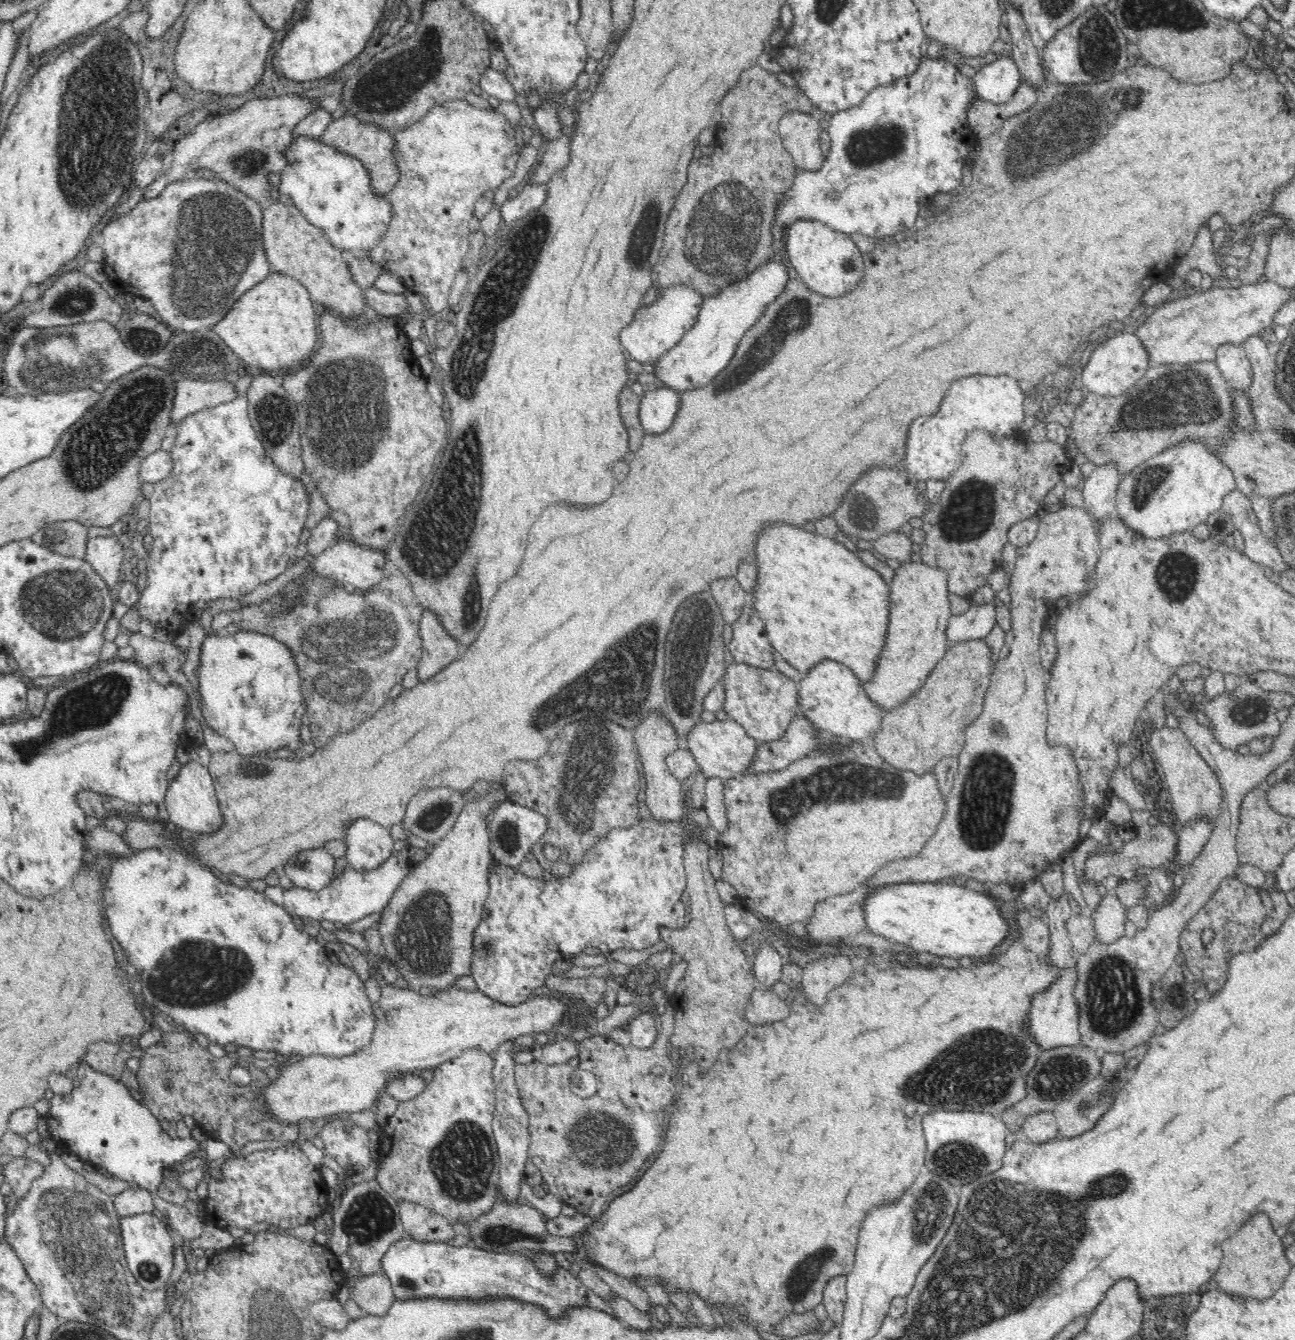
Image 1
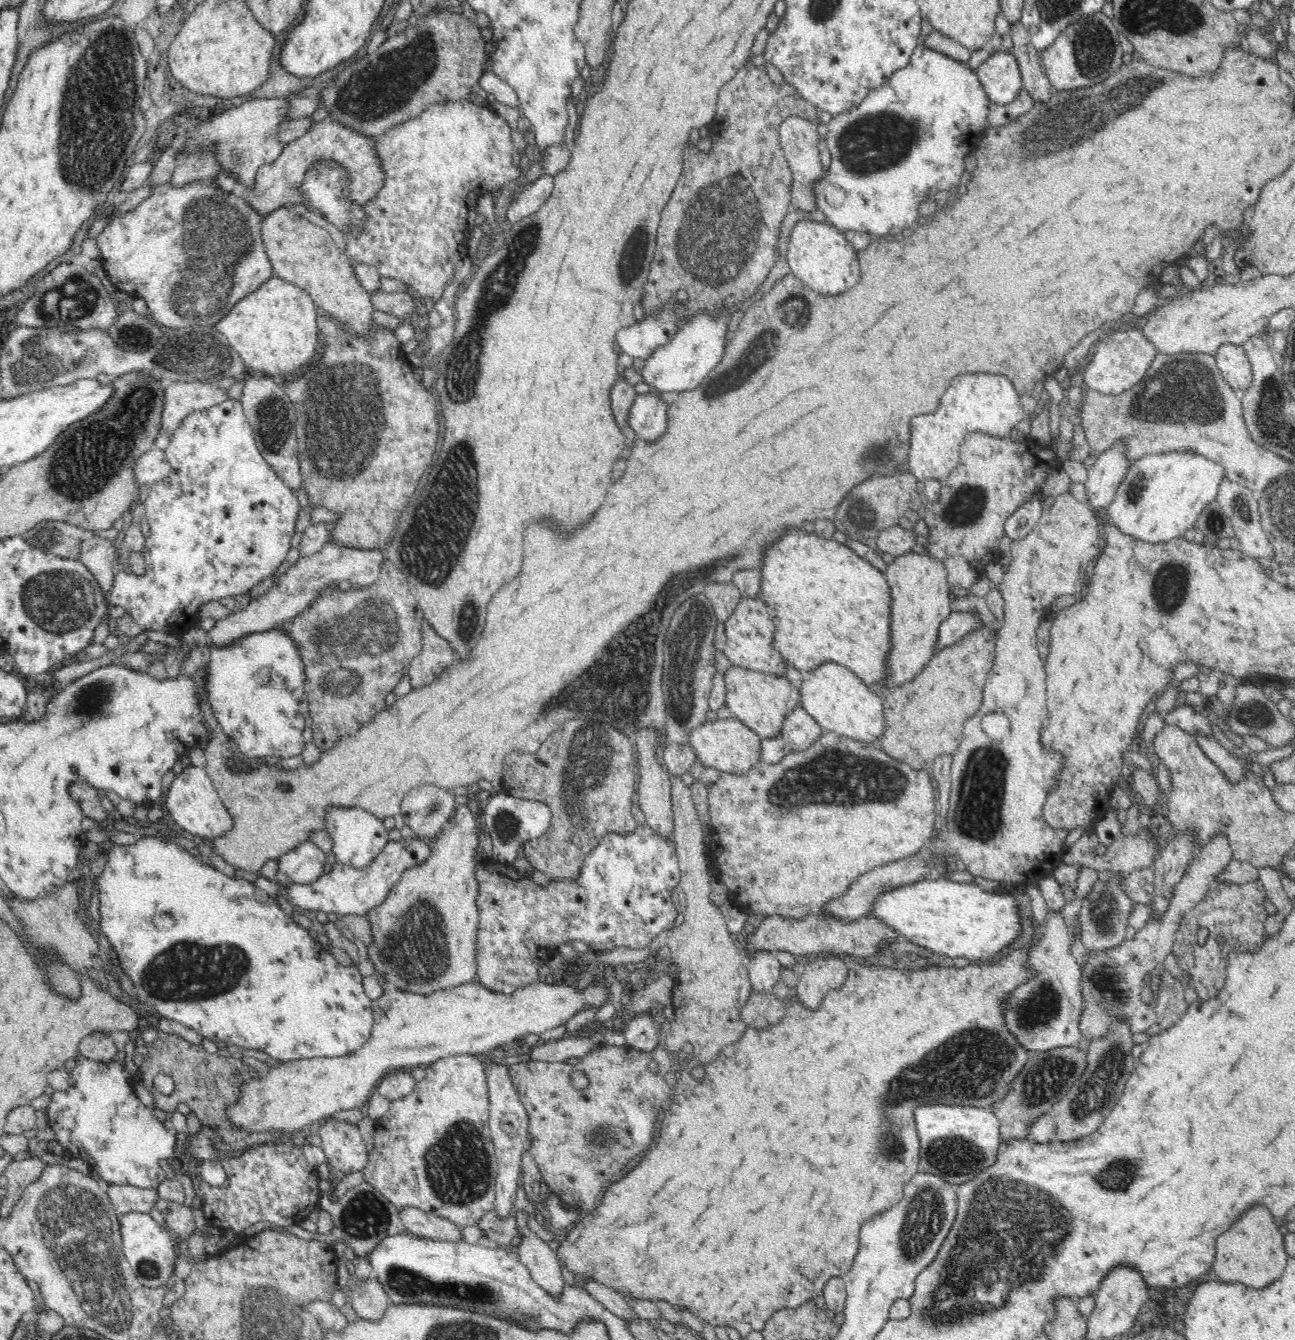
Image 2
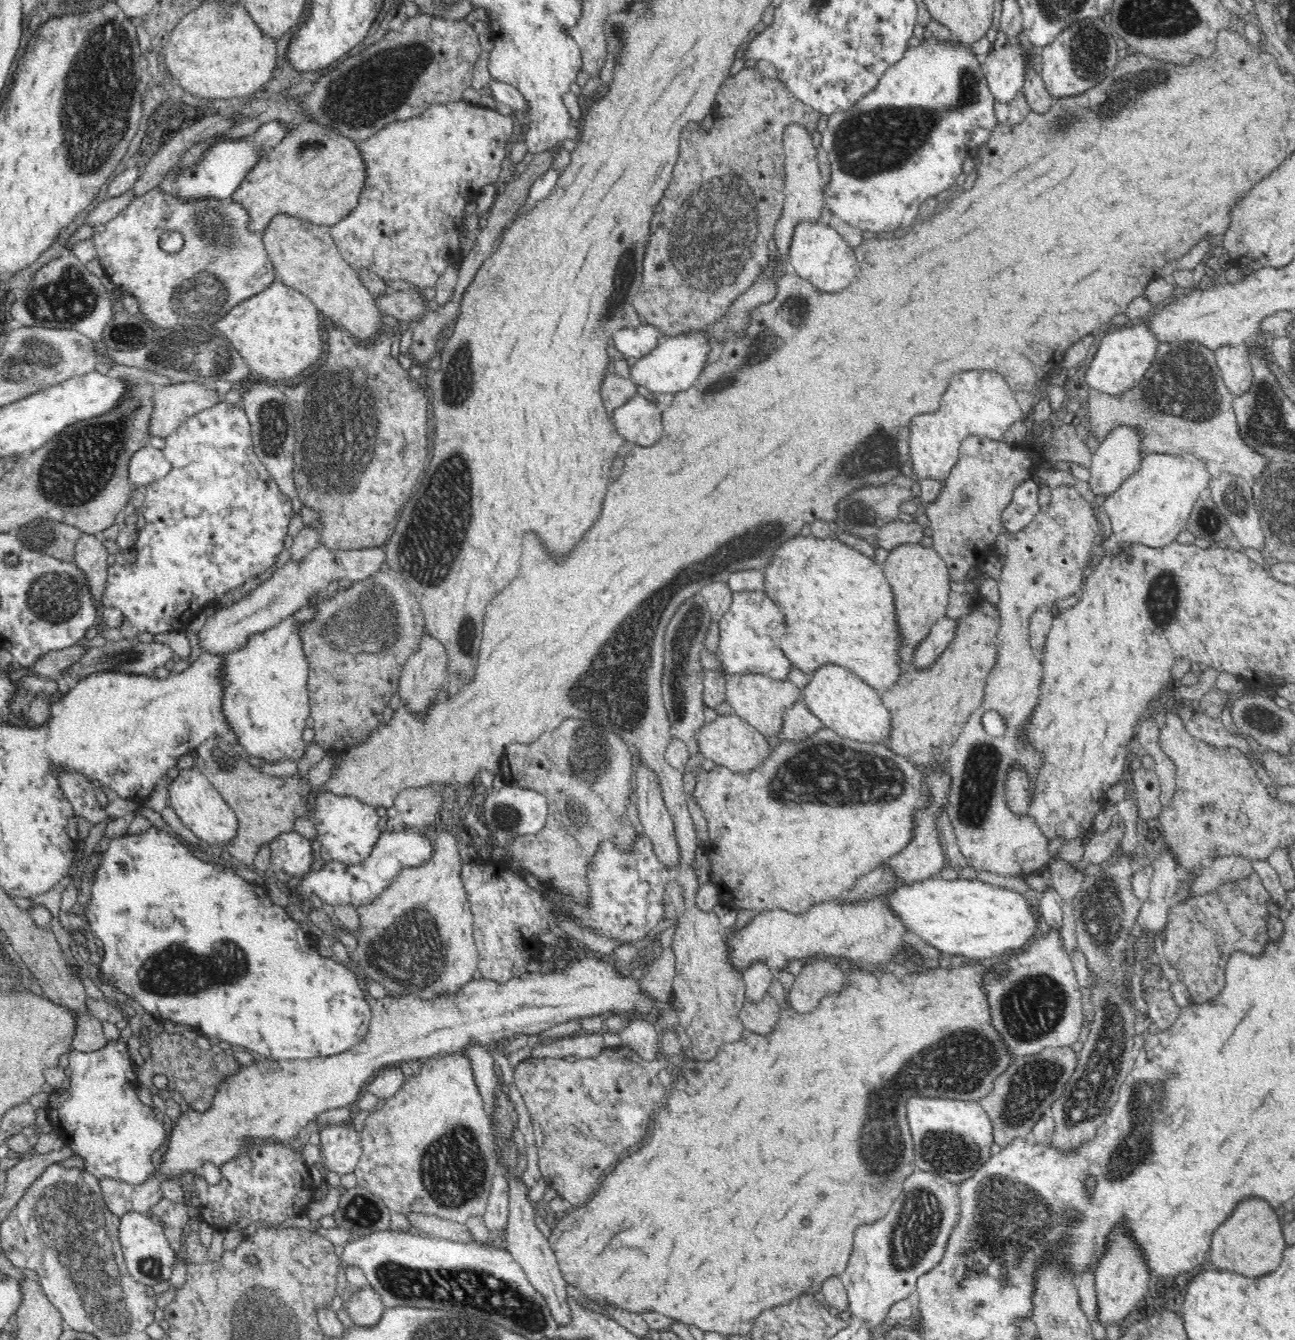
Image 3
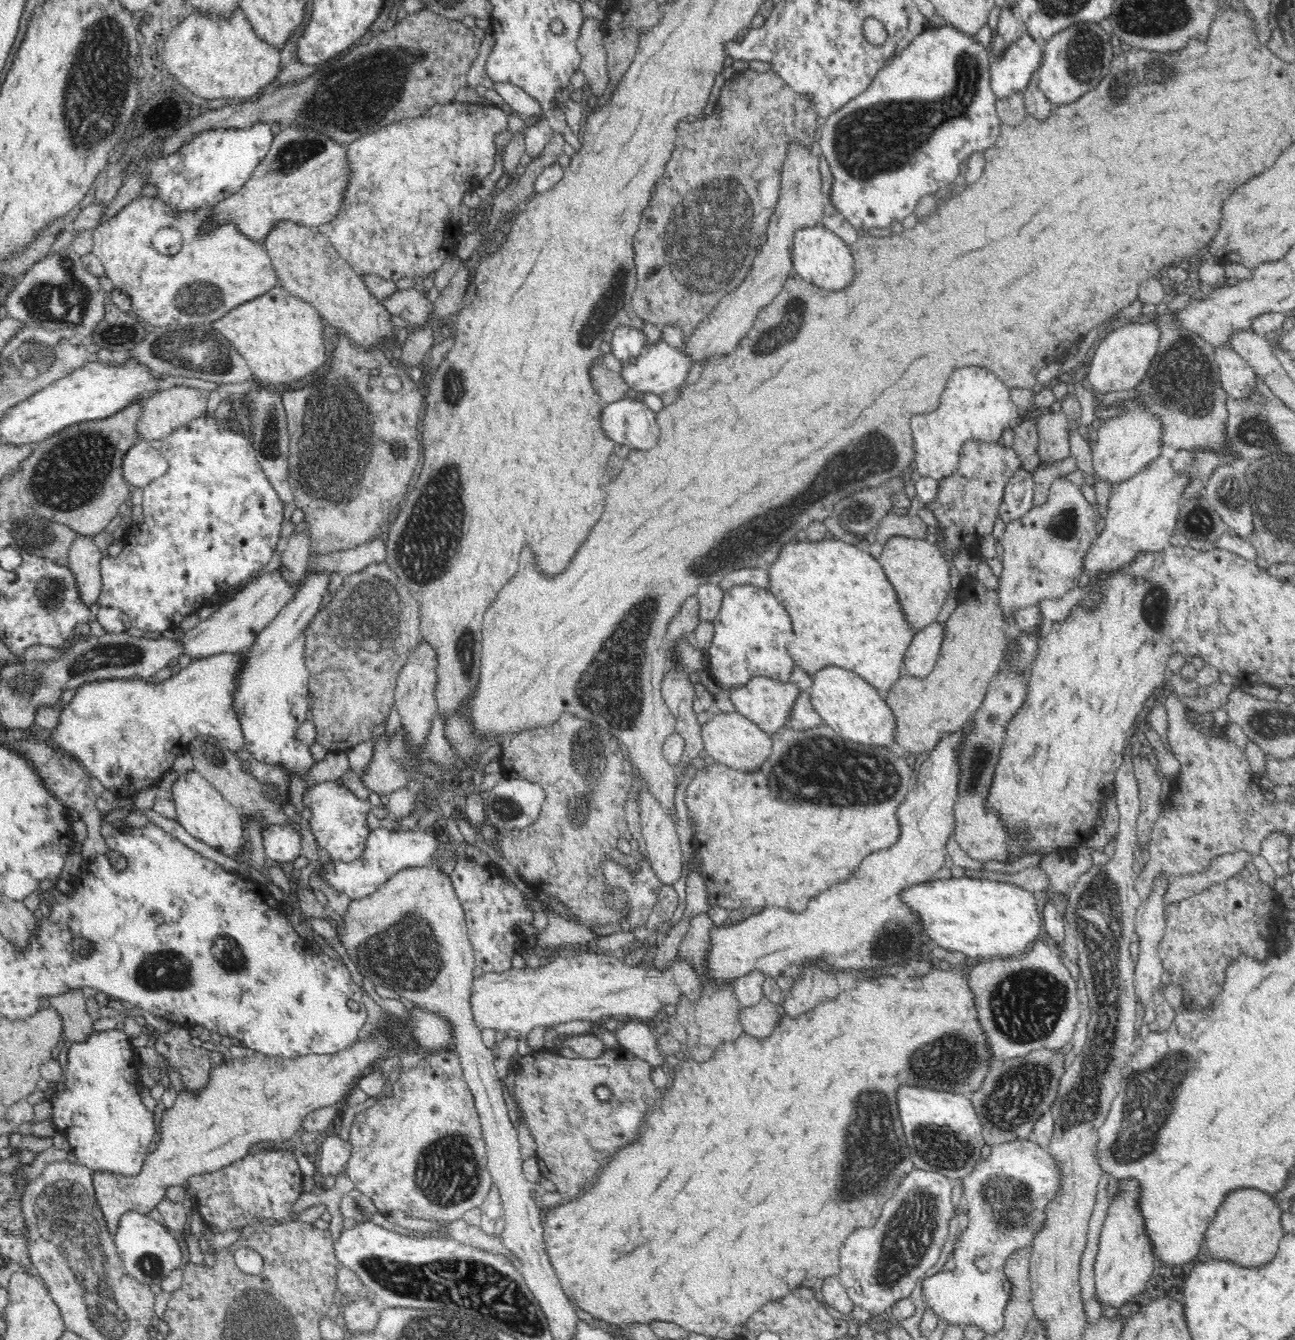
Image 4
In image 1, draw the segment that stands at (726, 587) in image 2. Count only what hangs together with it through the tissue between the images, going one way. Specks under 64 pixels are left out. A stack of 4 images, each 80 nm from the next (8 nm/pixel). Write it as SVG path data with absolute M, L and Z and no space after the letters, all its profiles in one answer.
M735 576L716 579L709 591L714 597L714 601L718 603L725 622L728 625L736 622L738 616L742 614L742 608L745 606L744 596L746 596L745 590L738 583L738 579Z

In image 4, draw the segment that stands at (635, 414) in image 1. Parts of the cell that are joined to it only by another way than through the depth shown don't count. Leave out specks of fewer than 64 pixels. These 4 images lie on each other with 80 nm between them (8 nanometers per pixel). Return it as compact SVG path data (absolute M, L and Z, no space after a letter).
M601 361L594 362L591 367L590 377L603 406L625 399L630 390L621 378L621 374L609 370Z

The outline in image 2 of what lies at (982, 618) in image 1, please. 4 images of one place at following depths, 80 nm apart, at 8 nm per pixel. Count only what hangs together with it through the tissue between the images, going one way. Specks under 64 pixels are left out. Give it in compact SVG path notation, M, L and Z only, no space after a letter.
M951 611L938 628L937 652L962 639L964 634L980 628L981 622L978 613Z

